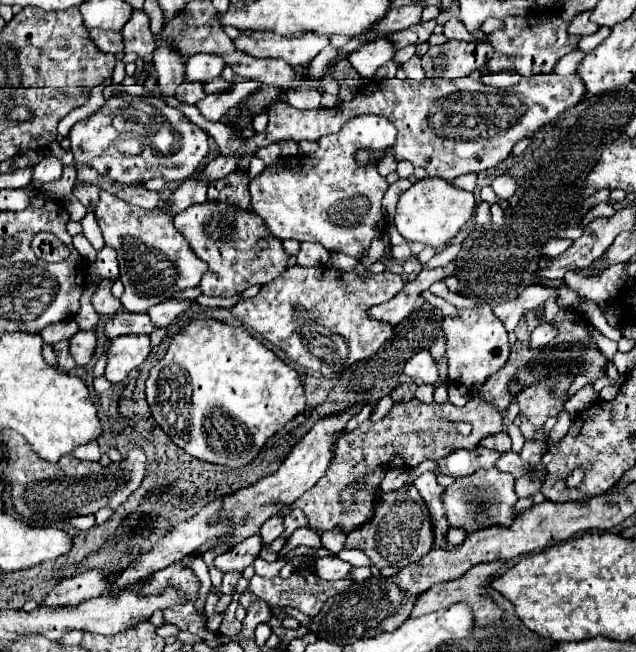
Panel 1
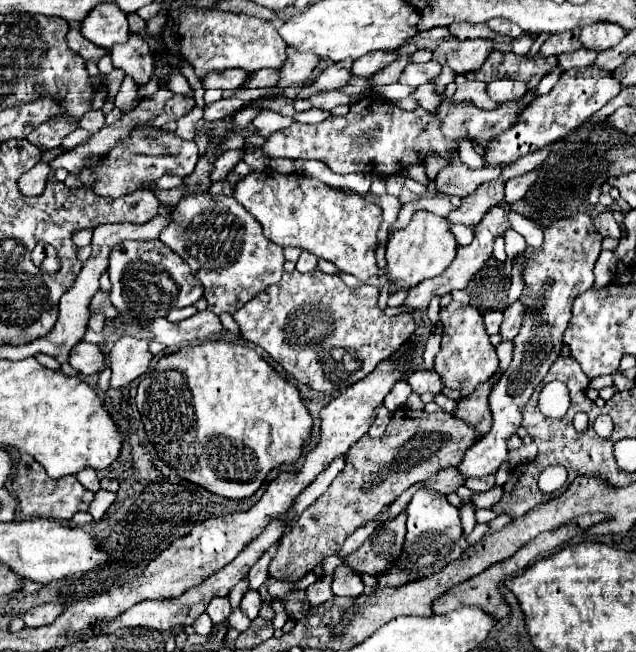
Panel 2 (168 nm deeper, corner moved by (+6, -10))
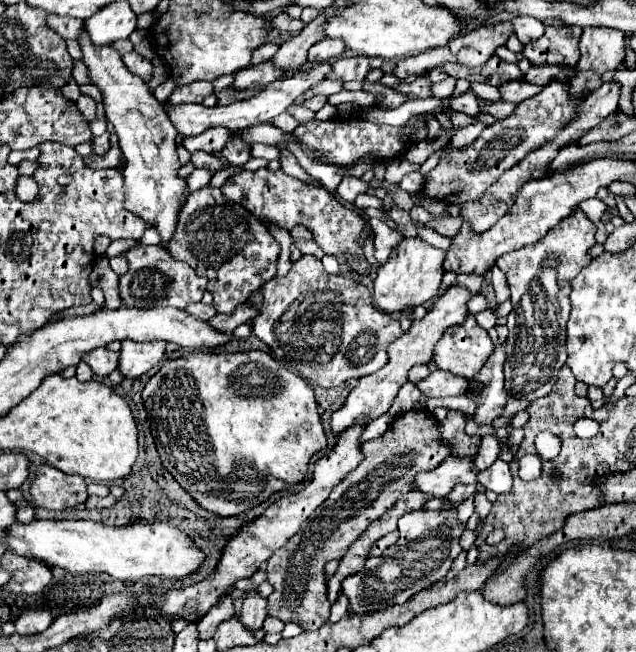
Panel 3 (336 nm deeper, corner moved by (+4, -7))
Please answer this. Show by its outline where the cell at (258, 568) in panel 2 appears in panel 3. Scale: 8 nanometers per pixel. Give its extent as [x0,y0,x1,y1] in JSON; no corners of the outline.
[240,591,266,631]

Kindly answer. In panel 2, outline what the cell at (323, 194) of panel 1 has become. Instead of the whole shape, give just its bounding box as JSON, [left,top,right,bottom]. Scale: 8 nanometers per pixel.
[234,168,382,282]

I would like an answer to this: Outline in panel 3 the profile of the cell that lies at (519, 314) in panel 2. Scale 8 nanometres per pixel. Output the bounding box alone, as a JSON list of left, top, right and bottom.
[472,343,508,425]

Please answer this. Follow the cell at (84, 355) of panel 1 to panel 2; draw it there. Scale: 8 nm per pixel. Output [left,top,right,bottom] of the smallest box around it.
[68,340,104,376]

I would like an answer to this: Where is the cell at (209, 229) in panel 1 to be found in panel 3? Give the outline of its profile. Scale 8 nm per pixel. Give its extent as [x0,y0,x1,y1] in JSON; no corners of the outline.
[170,187,280,313]

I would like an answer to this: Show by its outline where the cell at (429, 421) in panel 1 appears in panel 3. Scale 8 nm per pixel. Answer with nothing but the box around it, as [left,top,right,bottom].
[266,411,450,631]

